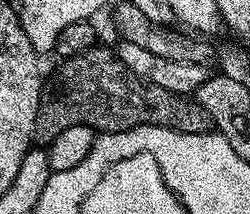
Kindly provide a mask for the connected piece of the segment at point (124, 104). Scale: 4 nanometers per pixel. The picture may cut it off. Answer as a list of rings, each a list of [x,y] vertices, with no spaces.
[[[95,45],[90,50],[84,51],[79,55],[67,58],[65,62],[62,63],[62,100],[59,103],[54,103],[49,107],[49,105],[43,106],[41,108],[38,122],[36,124],[36,135],[40,140],[49,141],[54,139],[58,134],[60,134],[64,129],[68,129],[72,125],[80,125],[81,123],[85,127],[93,127],[95,132],[105,133],[108,131],[127,131],[133,127],[139,127],[139,125],[160,125],[161,127],[172,127],[176,131],[183,131],[184,133],[204,133],[205,131],[210,131],[212,124],[210,121],[210,115],[207,113],[197,101],[191,101],[185,95],[177,95],[172,93],[168,89],[160,89],[160,85],[152,85],[151,83],[145,83],[140,77],[136,77],[133,73],[128,70],[125,65],[118,60],[117,54],[113,50],[110,51],[102,45]]]

